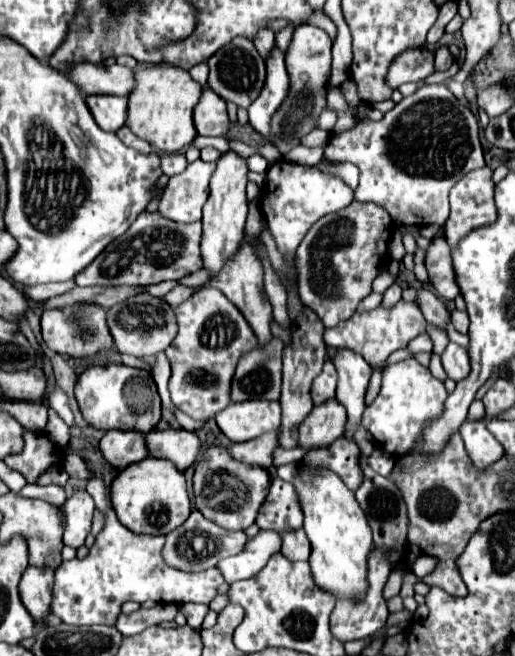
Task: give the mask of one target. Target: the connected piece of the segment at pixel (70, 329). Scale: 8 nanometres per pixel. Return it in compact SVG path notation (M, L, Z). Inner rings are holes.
M79 304L63 310L45 310L41 316L41 330L43 340L51 350L71 358L89 358L95 356L101 348L109 350L113 346L111 334L107 332L105 310L91 304Z

